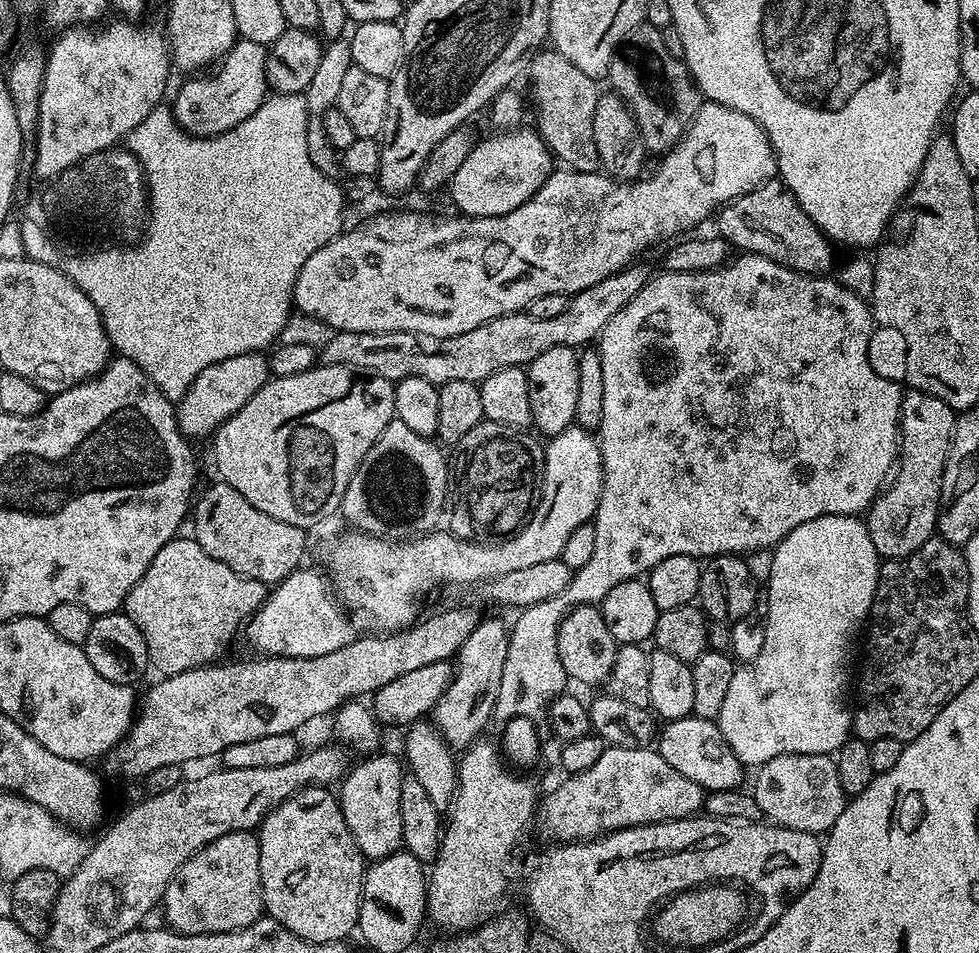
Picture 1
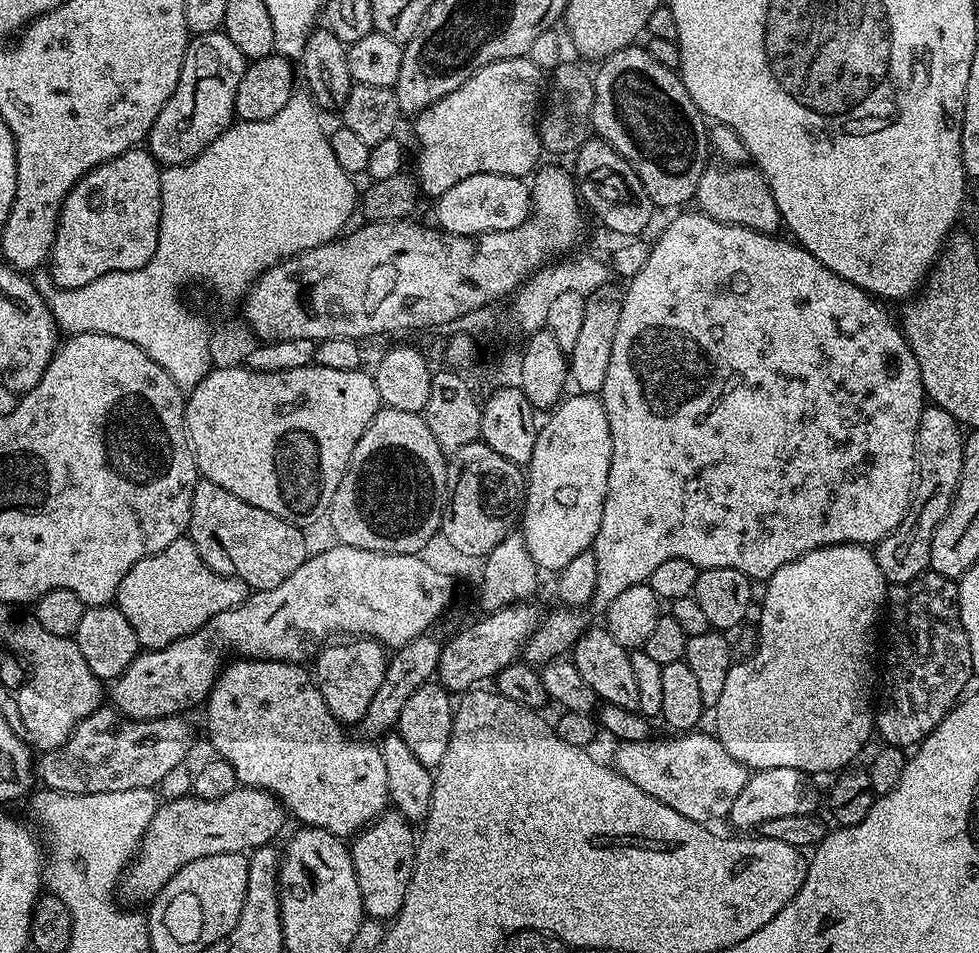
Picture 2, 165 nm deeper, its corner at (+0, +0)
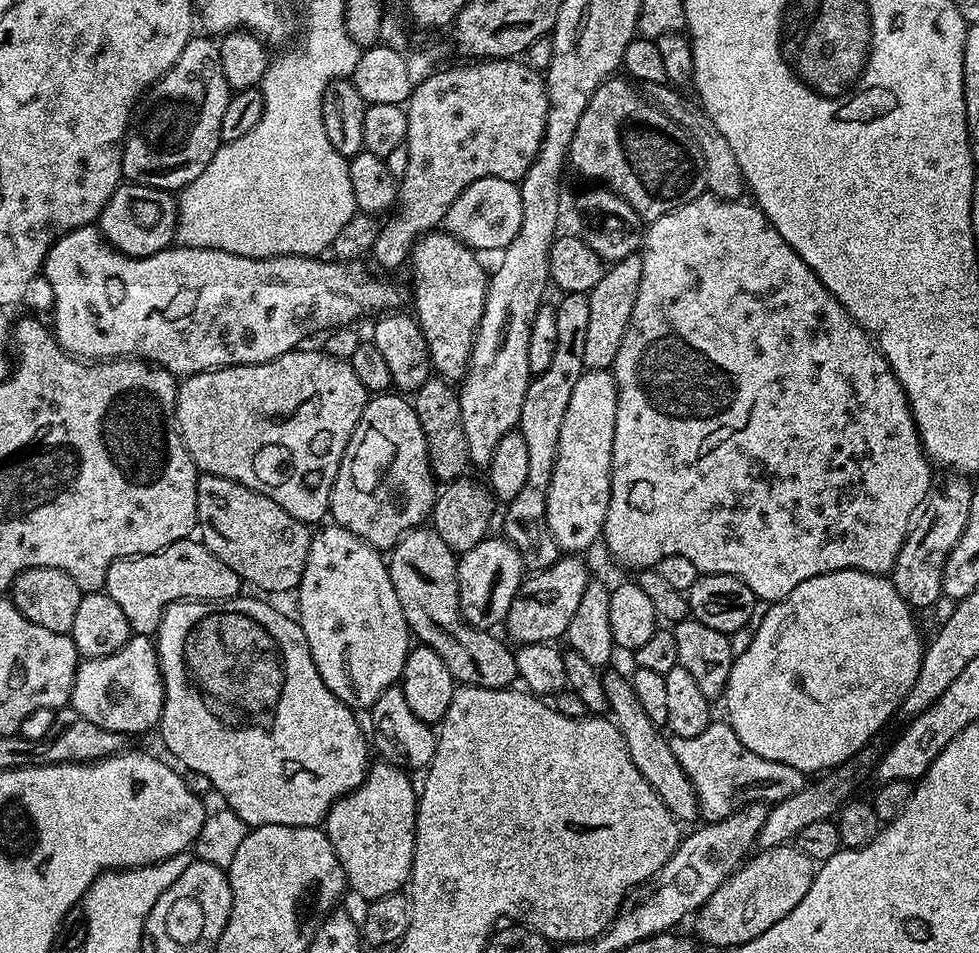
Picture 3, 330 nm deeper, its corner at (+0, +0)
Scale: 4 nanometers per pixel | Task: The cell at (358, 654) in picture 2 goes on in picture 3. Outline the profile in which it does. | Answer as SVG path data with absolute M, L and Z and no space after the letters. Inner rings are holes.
M328 522L320 527L317 527L312 532L310 550L306 554L306 570L302 570L302 578L300 579L300 587L298 589L298 595L300 595L298 619L302 630L306 634L306 642L310 646L310 654L314 658L314 666L318 670L318 674L322 674L322 682L326 682L330 694L337 696L348 708L353 710L364 708L364 710L368 710L371 709L374 702L378 702L379 696L382 695L382 690L393 687L403 674L403 668L406 666L407 656L410 651L410 643L408 644L410 633L408 631L408 623L406 622L406 614L402 614L402 606L398 606L398 594L394 594L394 582L390 582L388 565L381 549L370 546L365 540L355 536L353 532L346 530L341 524Z

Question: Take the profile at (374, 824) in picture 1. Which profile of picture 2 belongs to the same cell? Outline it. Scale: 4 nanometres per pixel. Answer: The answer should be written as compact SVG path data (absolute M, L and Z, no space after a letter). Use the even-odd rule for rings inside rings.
M238 658L234 664L227 663L216 678L216 685L212 687L212 692L208 695L206 709L208 708L208 740L212 743L212 748L217 757L226 761L232 767L237 781L245 788L260 788L264 792L271 792L273 796L283 805L285 813L296 820L301 820L301 825L310 828L321 828L330 834L341 838L355 837L357 832L367 828L376 817L389 807L390 801L386 790L386 766L382 763L382 754L375 743L364 740L351 740L347 736L345 729L341 727L334 717L328 712L326 702L322 698L320 689L316 687L313 677L307 667L300 664L288 664L285 660L250 660Z

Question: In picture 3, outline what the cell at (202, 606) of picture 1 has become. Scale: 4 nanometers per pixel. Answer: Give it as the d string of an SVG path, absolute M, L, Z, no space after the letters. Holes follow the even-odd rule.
M189 538L174 542L161 552L114 561L110 570L106 570L103 591L126 614L126 622L130 622L135 635L155 637L169 604L186 600L231 600L241 595L242 581L226 562L214 558L203 542Z

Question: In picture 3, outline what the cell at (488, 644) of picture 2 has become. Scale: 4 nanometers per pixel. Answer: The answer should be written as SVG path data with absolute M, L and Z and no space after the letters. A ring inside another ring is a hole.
M576 554L561 555L554 566L525 579L514 602L510 602L508 616L503 622L503 627L508 628L509 641L516 640L517 645L547 644L556 642L559 636L561 639L567 633L570 618L574 618L578 602L582 602L582 594L590 579L587 566L580 560L583 559Z

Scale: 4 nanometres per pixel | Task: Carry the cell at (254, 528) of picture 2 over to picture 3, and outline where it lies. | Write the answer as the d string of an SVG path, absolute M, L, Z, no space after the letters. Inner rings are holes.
M205 472L196 477L196 522L199 539L208 547L210 554L226 562L226 566L230 566L230 570L234 570L245 585L253 584L264 592L299 589L302 570L306 570L306 554L310 550L312 532L309 525L286 514L274 498L266 498L266 494L258 494L230 478Z

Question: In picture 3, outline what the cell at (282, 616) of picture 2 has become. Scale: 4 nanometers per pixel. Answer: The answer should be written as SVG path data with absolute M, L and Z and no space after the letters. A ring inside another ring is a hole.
M133 634L124 643L122 650L97 660L81 659L76 665L76 677L72 687L70 706L78 714L82 714L82 718L86 718L86 722L94 722L94 726L102 726L102 730L125 734L148 732L151 728L153 731L160 723L163 705L164 683L160 673L156 646L151 636Z

